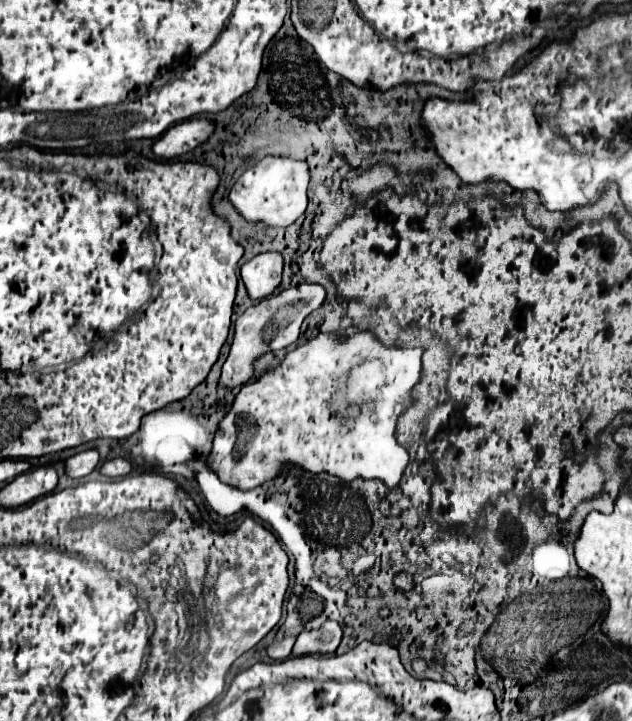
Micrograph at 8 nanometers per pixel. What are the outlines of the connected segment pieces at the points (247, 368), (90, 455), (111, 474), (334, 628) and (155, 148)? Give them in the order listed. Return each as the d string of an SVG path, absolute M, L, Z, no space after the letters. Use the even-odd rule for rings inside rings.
M300 284L290 290L282 290L276 296L268 296L266 300L250 306L242 316L238 316L234 326L234 342L230 346L230 354L222 366L222 376L218 386L220 388L236 388L252 380L254 376L254 362L266 352L274 352L294 344L300 336L302 320L318 308L326 298L326 290L318 284Z
M96 450L78 452L66 460L66 474L70 478L84 478L98 466L98 462L100 462L100 456Z
M114 458L114 460L104 462L100 472L108 478L122 478L122 476L128 476L132 472L132 462L126 458Z
M328 620L318 630L306 630L300 632L292 654L304 656L304 654L334 654L338 644L342 640L342 626L334 620Z
M204 118L186 120L182 124L172 126L164 136L160 136L152 144L152 152L160 158L174 158L174 156L190 152L198 144L206 142L212 132L214 132L214 124Z

